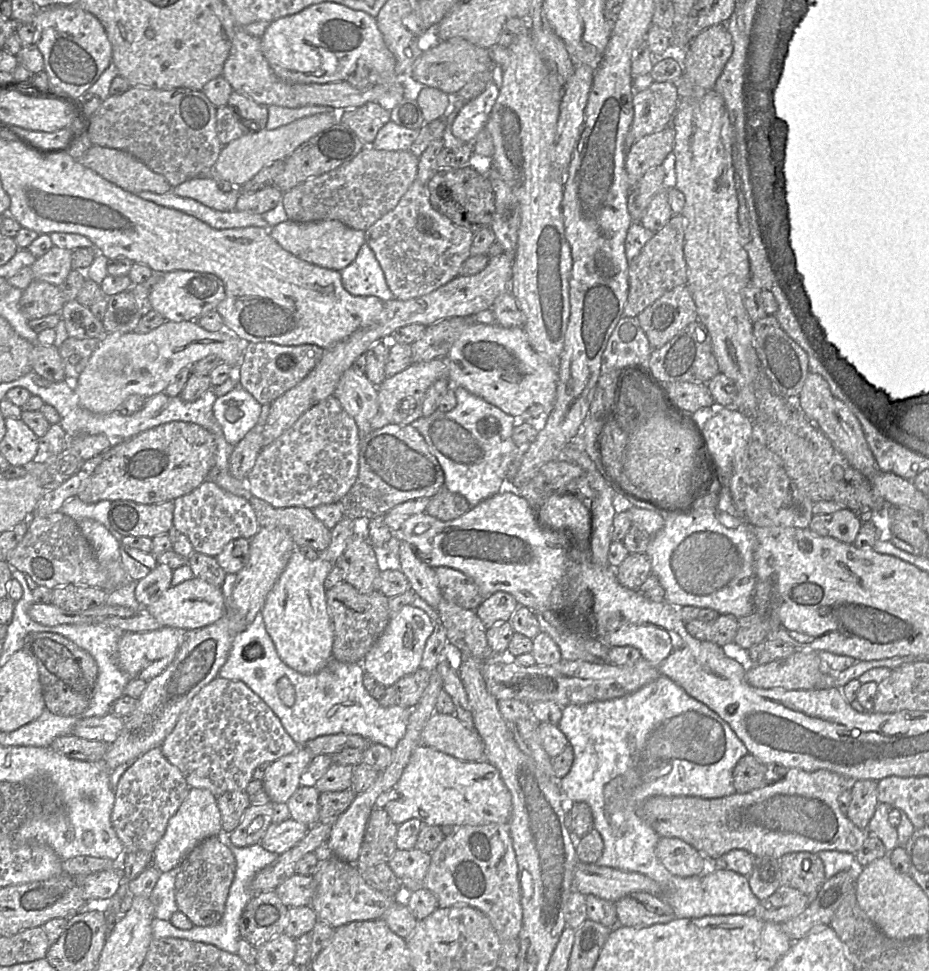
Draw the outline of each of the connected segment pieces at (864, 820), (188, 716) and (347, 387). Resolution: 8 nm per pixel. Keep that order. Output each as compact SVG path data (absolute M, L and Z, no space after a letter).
M857 780L852 782L851 801L845 814L860 829L867 829L878 801L878 783L876 780Z
M217 676L193 697L163 741L161 750L165 758L180 770L191 788L207 789L218 797L228 791L245 790L257 766L272 763L299 747L271 708L244 682Z
M352 367L349 368L341 376L333 396L354 419L362 436L373 431L371 420L379 412L378 391L377 387L367 378L366 374L358 374Z

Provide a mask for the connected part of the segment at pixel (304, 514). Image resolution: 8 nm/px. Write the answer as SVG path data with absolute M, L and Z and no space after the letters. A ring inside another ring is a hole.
M255 496L249 497L249 503L260 527L286 530L297 547L310 546L321 552L329 546L331 530L311 509L298 506L276 508Z

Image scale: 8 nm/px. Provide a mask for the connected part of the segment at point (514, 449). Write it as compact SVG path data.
M454 387L457 404L449 412L436 410L429 416L422 416L411 425L415 426L426 441L430 452L437 458L445 476L445 489L467 499L471 508L483 500L501 492L508 486L507 473L510 464L519 455L523 456L529 444L517 446L512 439L517 424L513 416L462 387Z

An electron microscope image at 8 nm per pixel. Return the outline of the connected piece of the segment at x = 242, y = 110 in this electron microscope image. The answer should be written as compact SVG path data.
M233 91L228 100L231 107L244 126L246 133L257 133L266 130L268 107L256 103L251 98Z

